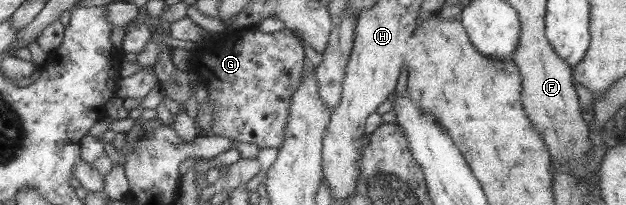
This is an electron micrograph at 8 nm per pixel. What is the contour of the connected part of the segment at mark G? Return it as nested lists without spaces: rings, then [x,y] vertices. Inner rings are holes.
[[[258,27],[246,30],[227,30],[213,36],[208,48],[191,52],[191,67],[208,91],[207,99],[215,113],[212,135],[228,138],[230,141],[256,144],[259,150],[280,148],[287,138],[286,122],[290,114],[292,96],[303,81],[303,70],[307,64],[302,38],[294,36],[292,30],[262,32]]]

